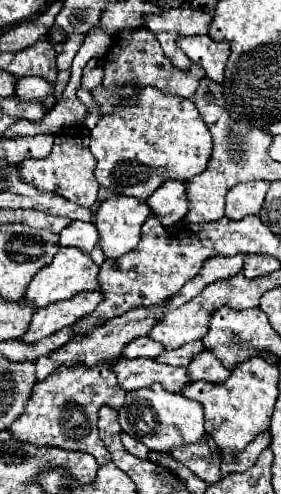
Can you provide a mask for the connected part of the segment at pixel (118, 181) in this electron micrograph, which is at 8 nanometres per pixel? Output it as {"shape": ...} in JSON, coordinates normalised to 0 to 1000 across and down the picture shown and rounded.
{"shape":[[[520,174],[477,198],[420,211],[406,227],[370,231],[356,239],[356,247],[320,263],[320,304],[349,324],[335,356],[356,377],[399,385],[406,393],[470,397],[520,409],[527,397],[577,368],[591,364],[669,368],[683,356],[726,348],[754,308],[754,275],[683,202],[598,194],[541,174]]]}

